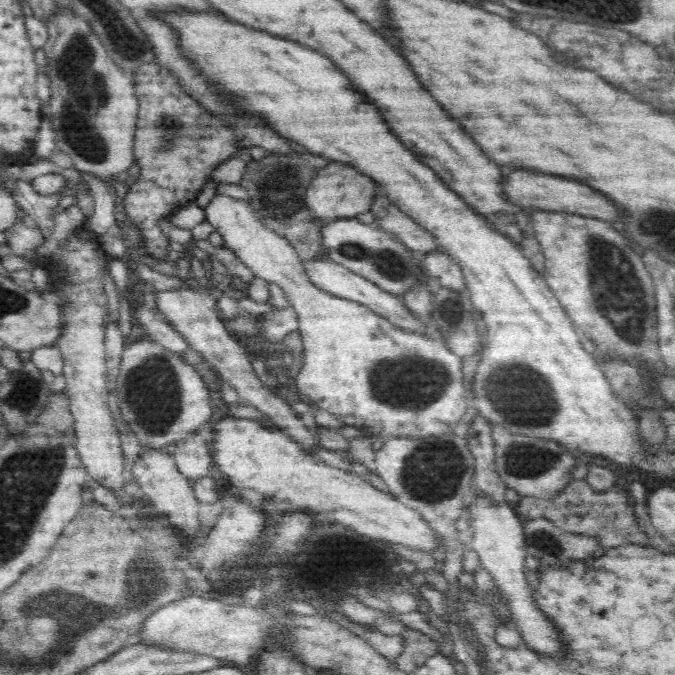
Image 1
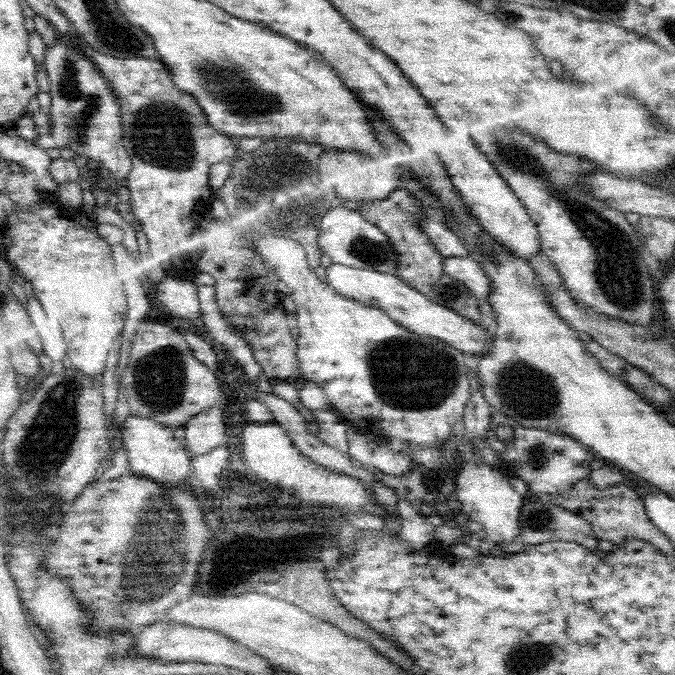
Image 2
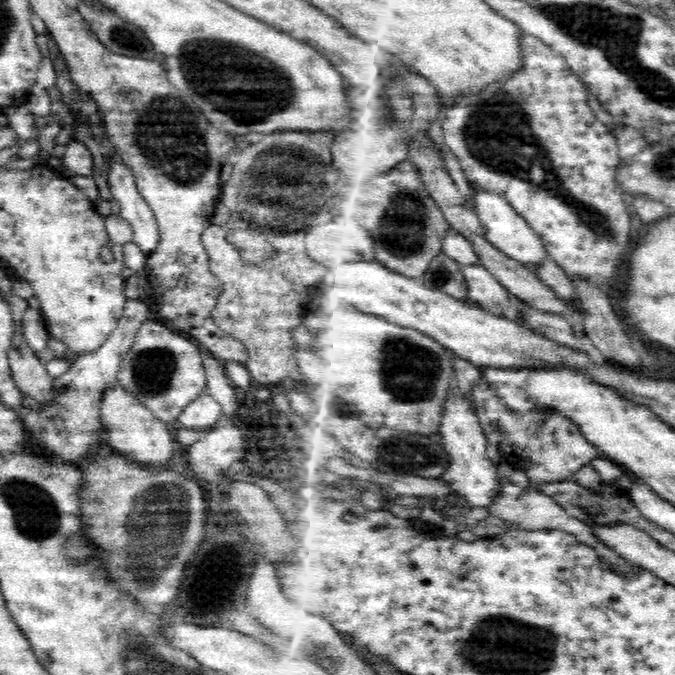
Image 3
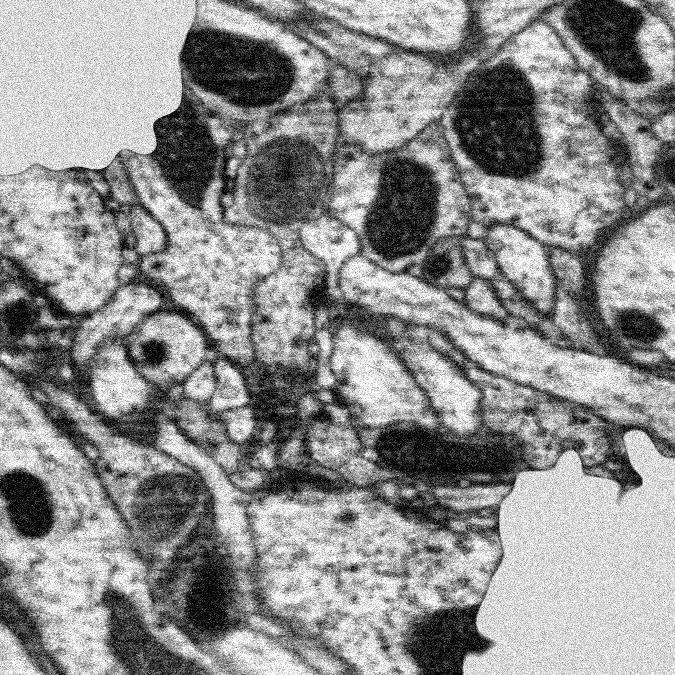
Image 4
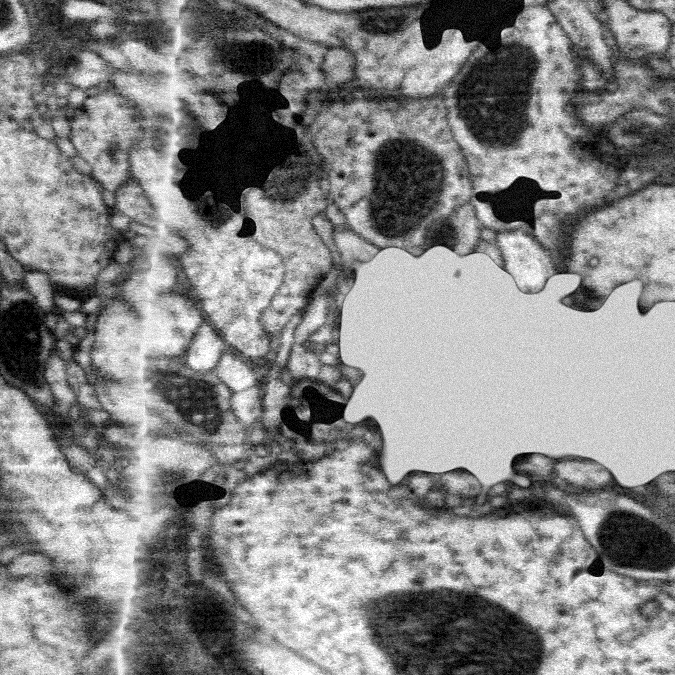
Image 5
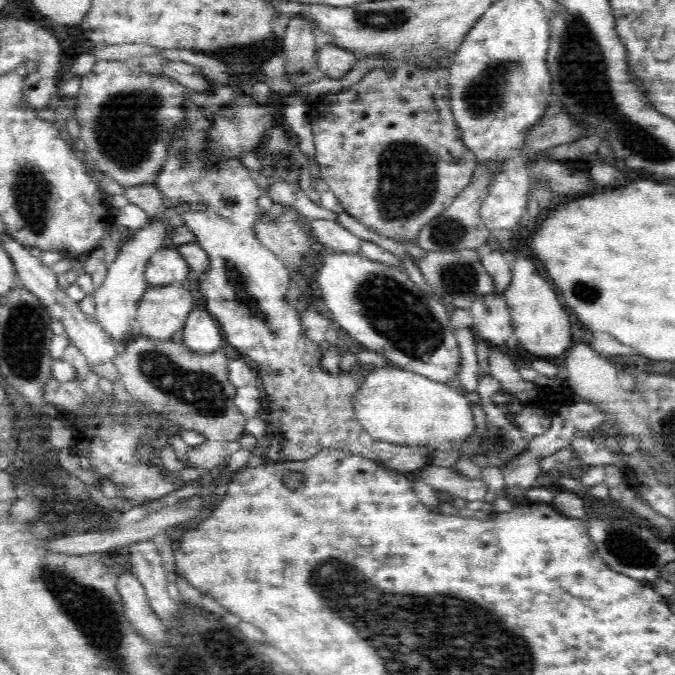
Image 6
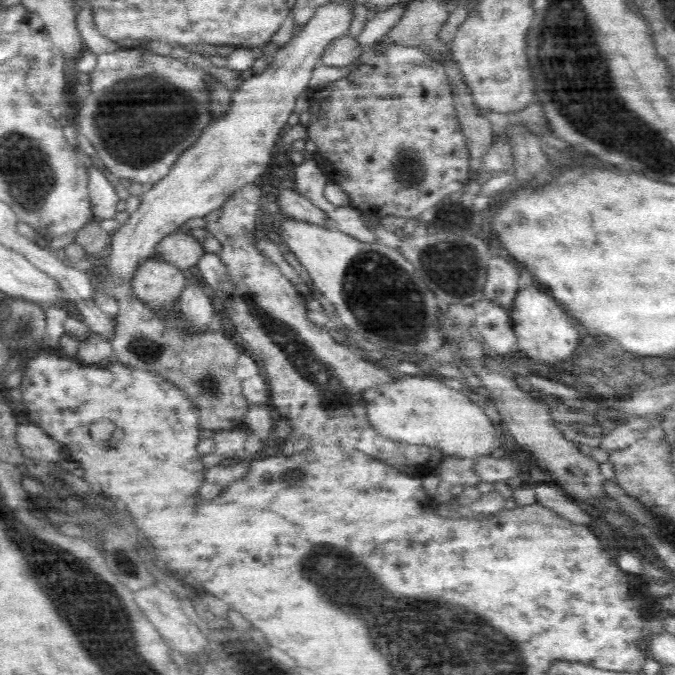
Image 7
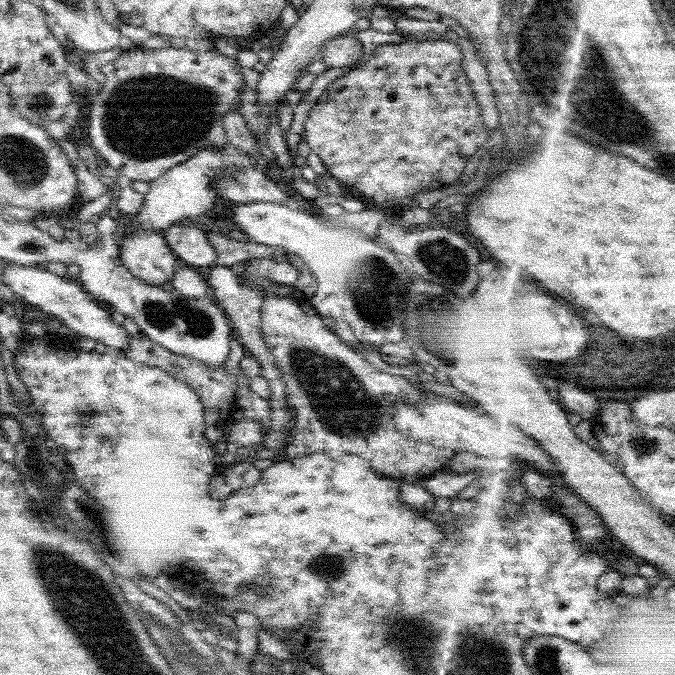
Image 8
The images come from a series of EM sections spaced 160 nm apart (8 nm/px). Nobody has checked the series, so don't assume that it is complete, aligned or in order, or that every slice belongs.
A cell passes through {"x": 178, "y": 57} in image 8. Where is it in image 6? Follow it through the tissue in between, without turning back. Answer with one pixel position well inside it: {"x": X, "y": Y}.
{"x": 130, "y": 120}

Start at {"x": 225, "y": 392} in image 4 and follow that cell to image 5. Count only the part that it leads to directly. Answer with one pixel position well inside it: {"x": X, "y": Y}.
{"x": 233, "y": 370}

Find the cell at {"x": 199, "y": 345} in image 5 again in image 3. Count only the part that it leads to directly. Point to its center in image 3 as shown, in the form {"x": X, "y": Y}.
{"x": 203, "y": 414}

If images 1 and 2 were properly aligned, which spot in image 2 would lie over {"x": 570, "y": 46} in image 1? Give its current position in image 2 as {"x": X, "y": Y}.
{"x": 565, "y": 48}

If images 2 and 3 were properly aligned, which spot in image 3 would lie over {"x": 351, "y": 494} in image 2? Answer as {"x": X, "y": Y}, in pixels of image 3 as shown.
{"x": 346, "y": 492}

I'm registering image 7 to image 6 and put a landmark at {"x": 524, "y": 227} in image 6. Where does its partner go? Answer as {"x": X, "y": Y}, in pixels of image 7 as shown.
{"x": 524, "y": 227}

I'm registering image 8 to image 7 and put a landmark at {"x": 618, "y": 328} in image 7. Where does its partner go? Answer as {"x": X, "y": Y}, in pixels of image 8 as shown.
{"x": 620, "y": 322}

